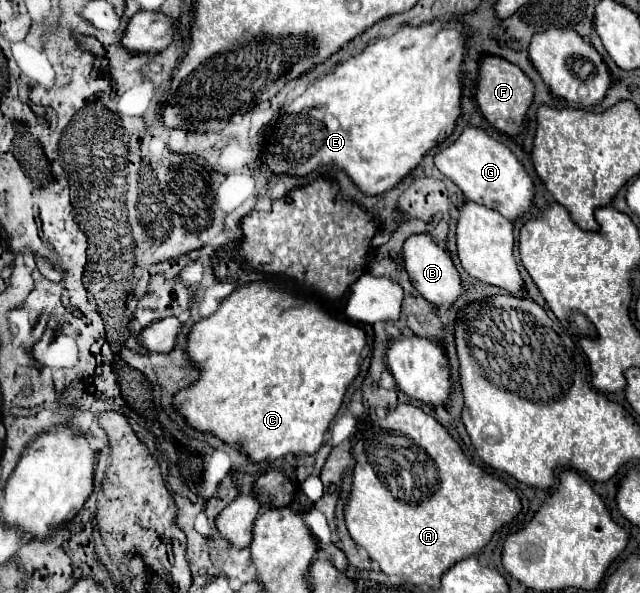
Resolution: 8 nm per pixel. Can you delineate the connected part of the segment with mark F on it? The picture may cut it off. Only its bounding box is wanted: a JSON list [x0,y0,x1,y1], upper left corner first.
[476,57,534,133]

